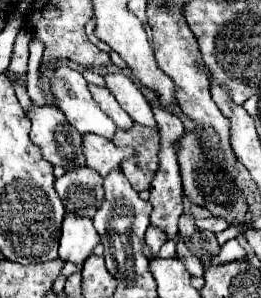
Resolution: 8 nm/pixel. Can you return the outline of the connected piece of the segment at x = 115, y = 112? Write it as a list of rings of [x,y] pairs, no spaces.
[[[91,84],[91,94],[95,96],[99,108],[101,108],[103,112],[107,112],[109,118],[111,118],[119,128],[129,128],[129,126],[133,124],[133,120],[129,118],[129,114],[125,114],[125,112],[121,110],[121,106],[117,104],[115,96],[113,96],[105,86],[95,86],[95,84]]]

